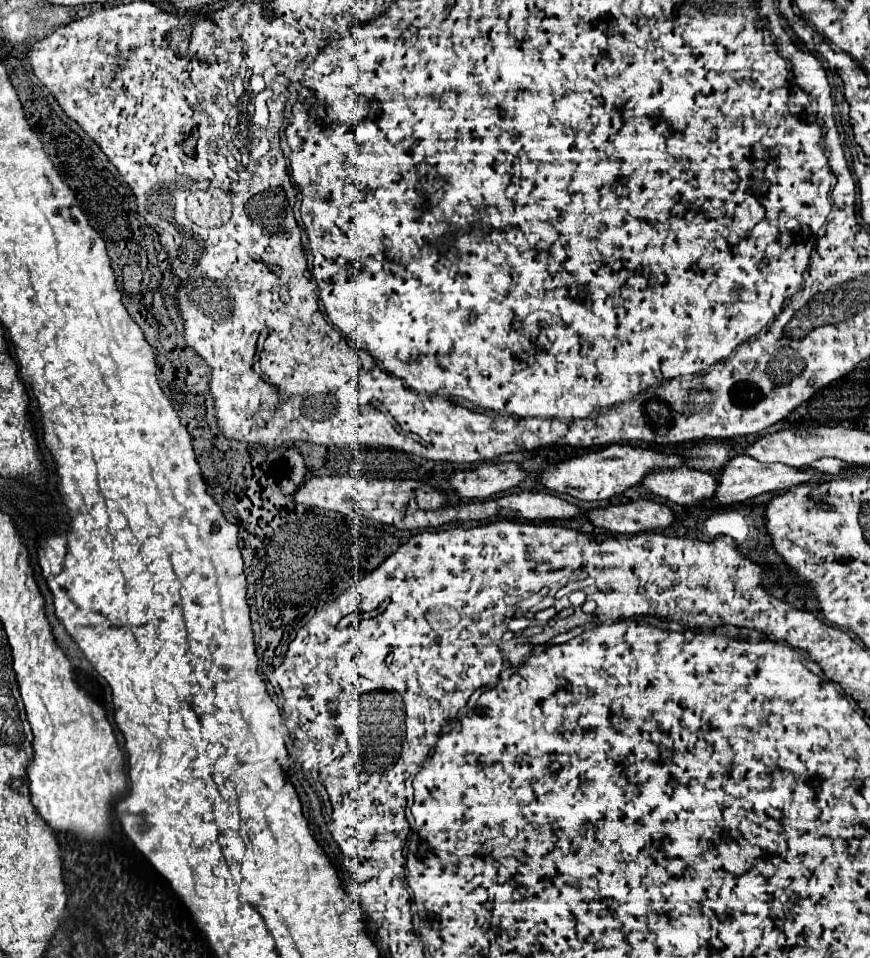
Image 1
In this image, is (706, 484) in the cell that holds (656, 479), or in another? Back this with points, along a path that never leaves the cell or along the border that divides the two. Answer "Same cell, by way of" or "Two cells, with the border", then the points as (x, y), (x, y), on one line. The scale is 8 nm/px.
Same cell, by way of (681, 480)

